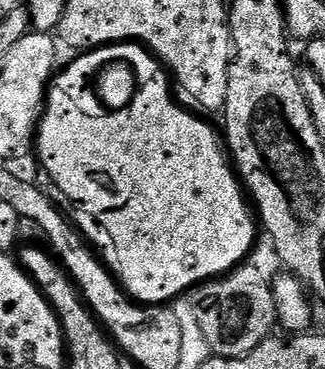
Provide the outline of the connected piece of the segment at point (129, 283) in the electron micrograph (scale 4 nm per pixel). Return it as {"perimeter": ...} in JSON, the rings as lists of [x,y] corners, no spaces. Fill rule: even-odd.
{"perimeter":[[[127,47],[126,50],[95,48],[75,57],[73,61],[77,66],[102,66],[102,62],[110,62],[110,58],[130,58],[130,62],[138,62],[138,70],[142,70],[142,94],[138,94],[138,102],[134,102],[130,110],[122,110],[122,114],[106,114],[106,110],[102,110],[102,106],[98,106],[94,98],[90,98],[90,78],[94,78],[94,70],[63,69],[63,74],[61,71],[53,79],[46,96],[44,113],[36,131],[36,150],[38,146],[36,157],[41,169],[45,173],[46,170],[50,173],[51,180],[58,185],[58,190],[64,197],[71,198],[76,205],[83,206],[88,213],[99,214],[102,217],[102,222],[106,225],[111,240],[114,241],[118,262],[122,265],[119,270],[116,270],[116,274],[127,295],[142,304],[166,304],[171,301],[169,298],[184,293],[186,289],[189,291],[207,280],[213,280],[235,269],[245,259],[242,257],[249,252],[250,245],[254,242],[256,218],[248,205],[243,183],[235,167],[230,162],[222,162],[222,154],[218,154],[218,146],[214,146],[214,138],[210,138],[210,130],[206,130],[206,126],[198,126],[198,122],[190,122],[186,114],[178,114],[178,110],[170,106],[170,98],[166,98],[166,82],[162,82],[162,74],[158,74],[158,66],[154,66],[149,58],[145,58],[142,51],[134,50],[134,47]]]}

